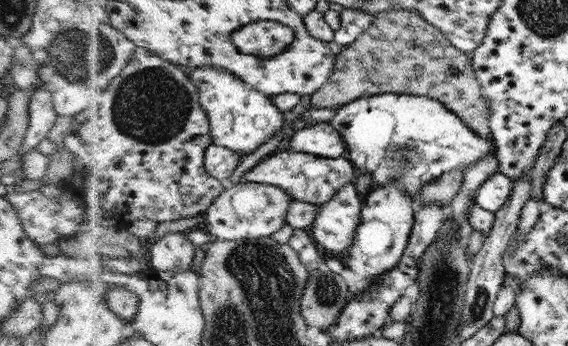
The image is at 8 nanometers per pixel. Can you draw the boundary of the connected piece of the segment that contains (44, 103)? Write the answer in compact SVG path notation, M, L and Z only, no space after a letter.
M43 87L38 88L30 97L28 130L18 151L21 161L27 150L35 149L42 139L47 138L47 133L58 118L52 93Z

